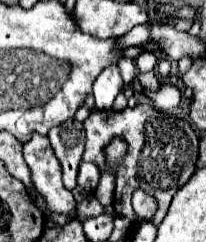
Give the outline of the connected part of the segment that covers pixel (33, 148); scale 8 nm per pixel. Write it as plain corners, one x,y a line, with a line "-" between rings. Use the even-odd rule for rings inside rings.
34,133
28,143
24,143
24,161
32,171
32,183
36,191
46,197
48,209
54,213
66,213
76,217
76,201
68,189
62,185
62,167
52,153
48,137

